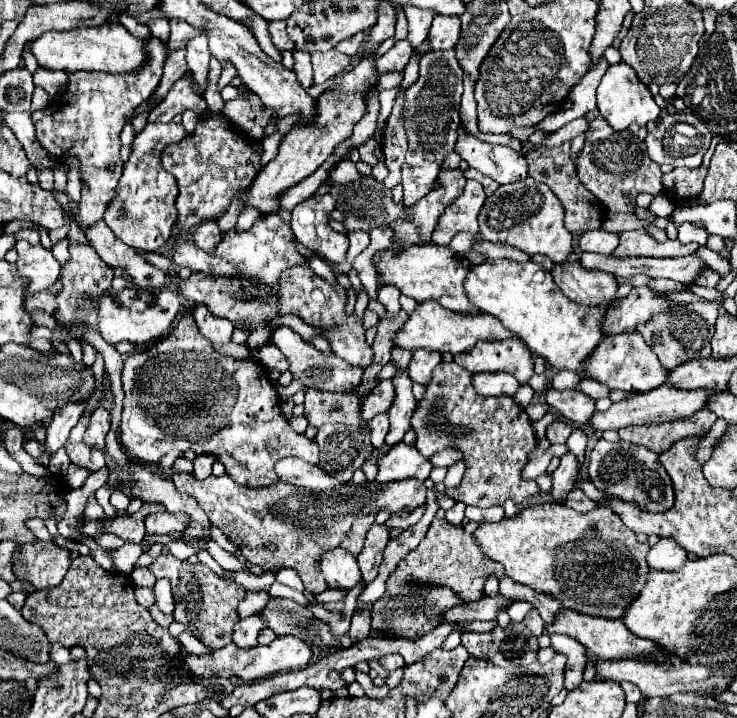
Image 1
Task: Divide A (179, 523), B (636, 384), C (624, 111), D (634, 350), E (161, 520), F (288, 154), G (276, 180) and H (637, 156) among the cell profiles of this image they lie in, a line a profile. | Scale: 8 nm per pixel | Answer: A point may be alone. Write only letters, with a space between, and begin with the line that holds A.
A E
B D
C
F G
H

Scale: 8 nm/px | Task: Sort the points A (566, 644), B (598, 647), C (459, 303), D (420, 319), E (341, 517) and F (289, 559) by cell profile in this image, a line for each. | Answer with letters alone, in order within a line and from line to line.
A
B
C
D
E F

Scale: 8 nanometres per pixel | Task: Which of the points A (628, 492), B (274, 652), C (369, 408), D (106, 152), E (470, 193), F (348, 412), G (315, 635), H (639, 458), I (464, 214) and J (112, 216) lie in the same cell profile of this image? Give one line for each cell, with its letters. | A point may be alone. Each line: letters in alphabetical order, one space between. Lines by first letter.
A H
B
C
D
E I
F
G
J

